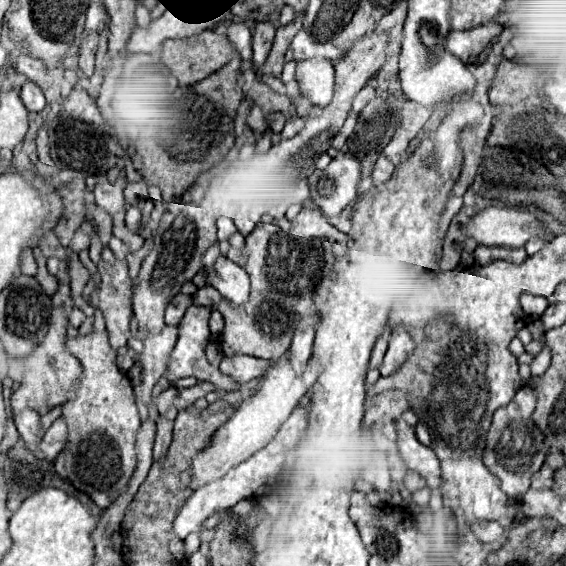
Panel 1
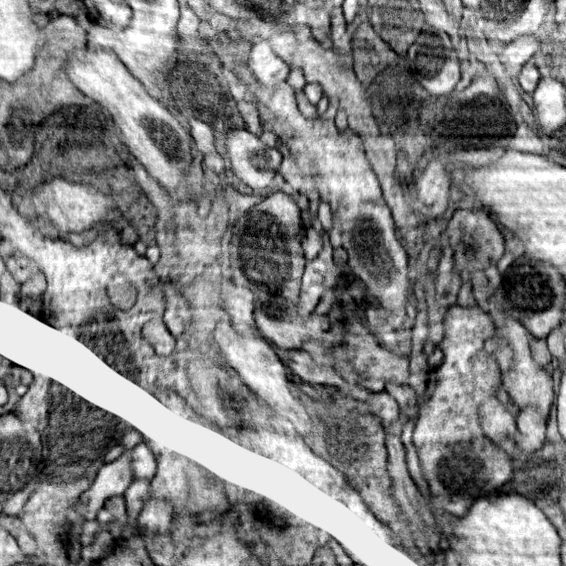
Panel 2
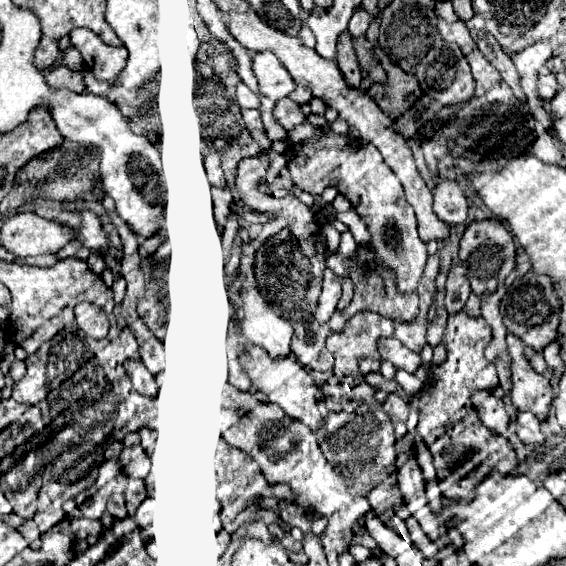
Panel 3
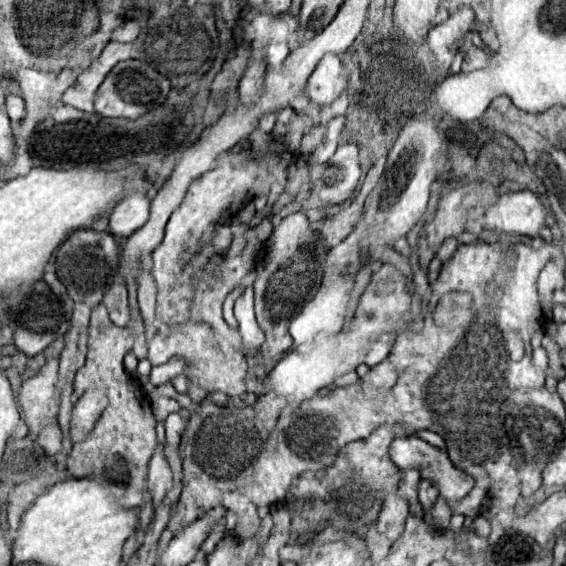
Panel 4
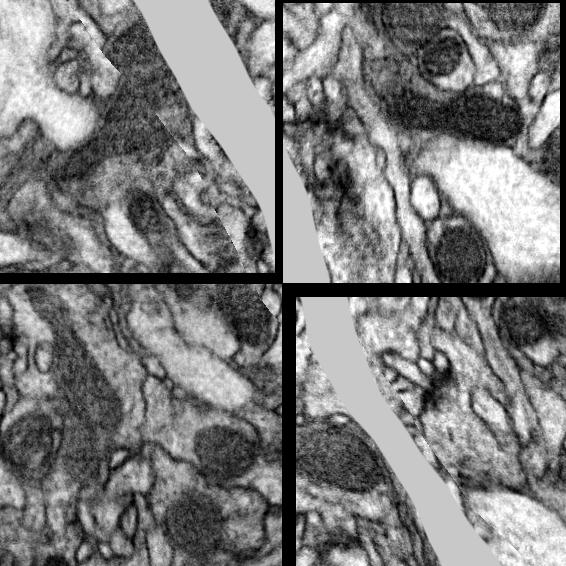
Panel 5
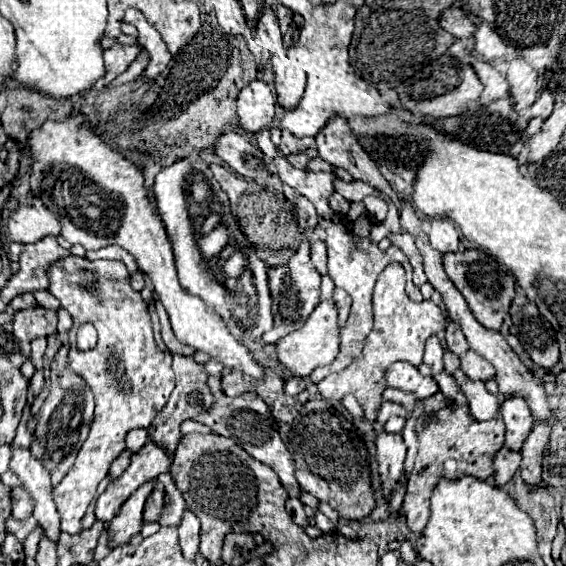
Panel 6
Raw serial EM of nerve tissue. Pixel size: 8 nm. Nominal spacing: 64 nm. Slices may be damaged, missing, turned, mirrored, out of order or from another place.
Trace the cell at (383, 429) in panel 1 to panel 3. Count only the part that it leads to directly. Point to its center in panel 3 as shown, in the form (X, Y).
(136, 464)

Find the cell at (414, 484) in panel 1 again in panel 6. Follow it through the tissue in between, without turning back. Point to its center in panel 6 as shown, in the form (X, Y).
(154, 507)

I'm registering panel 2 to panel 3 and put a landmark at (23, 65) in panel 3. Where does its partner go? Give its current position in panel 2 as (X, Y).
(27, 10)

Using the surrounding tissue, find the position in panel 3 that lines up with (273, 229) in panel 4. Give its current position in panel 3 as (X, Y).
(311, 214)

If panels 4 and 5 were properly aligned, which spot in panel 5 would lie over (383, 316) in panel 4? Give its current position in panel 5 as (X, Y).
(150, 331)

